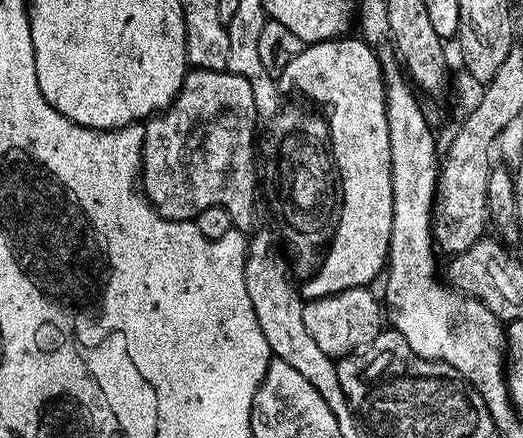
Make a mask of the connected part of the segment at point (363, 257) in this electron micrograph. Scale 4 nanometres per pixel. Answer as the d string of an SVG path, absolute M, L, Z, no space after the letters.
M340 38L337 40L322 40L316 44L308 44L285 66L285 70L277 77L279 86L286 88L303 88L303 92L311 92L315 100L323 100L323 104L331 104L331 128L335 128L335 156L339 156L339 164L343 164L343 180L347 180L347 208L343 208L343 228L339 228L339 240L335 240L335 248L331 248L331 260L327 260L327 268L319 272L319 277L311 280L308 290L304 294L304 301L320 300L334 292L344 292L350 288L365 288L372 280L377 279L384 271L387 262L387 251L391 241L393 230L393 182L391 181L391 143L389 142L389 122L387 121L387 85L383 83L383 66L379 62L378 55L374 48L370 48L363 39Z

